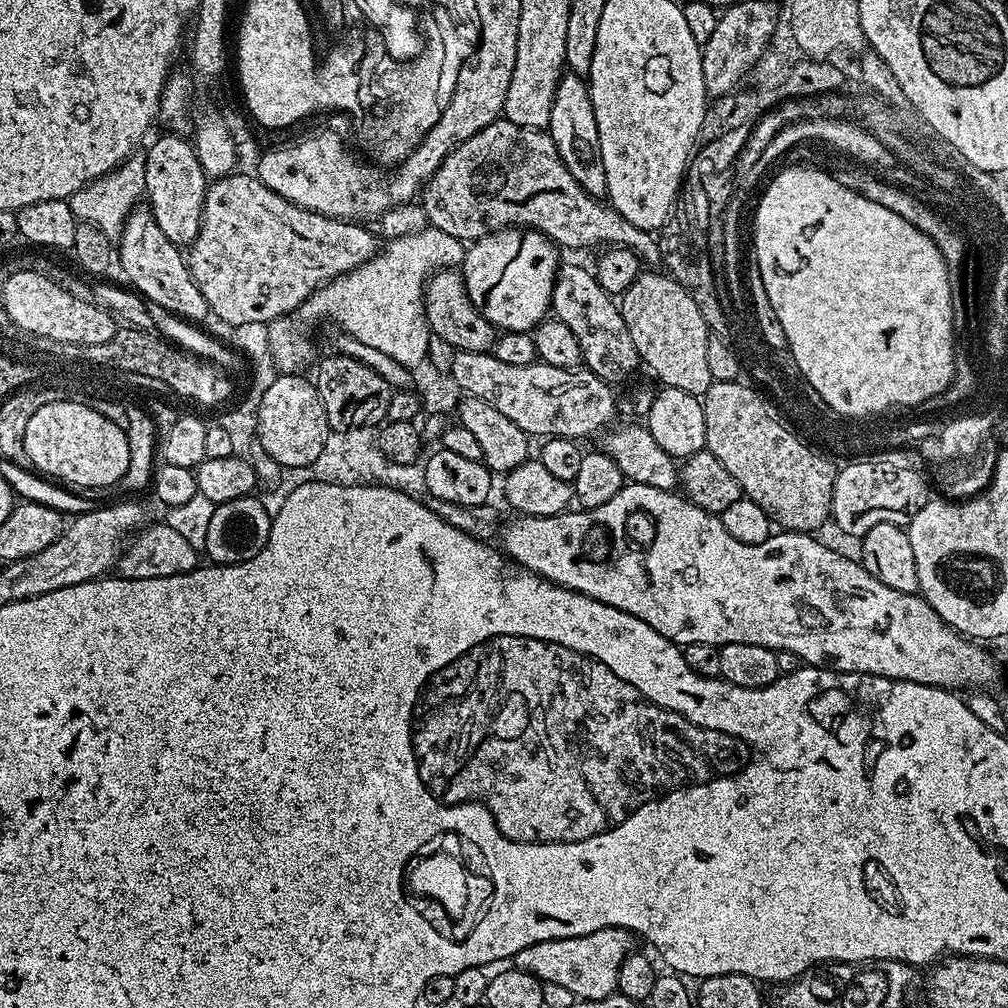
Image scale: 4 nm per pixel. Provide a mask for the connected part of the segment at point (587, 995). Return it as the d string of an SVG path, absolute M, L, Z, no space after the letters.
M603 928L581 936L534 942L534 946L518 950L510 964L513 968L538 977L544 984L570 990L570 994L574 994L577 1000L601 1000L617 991L619 968L633 951L632 940L633 933L627 928Z

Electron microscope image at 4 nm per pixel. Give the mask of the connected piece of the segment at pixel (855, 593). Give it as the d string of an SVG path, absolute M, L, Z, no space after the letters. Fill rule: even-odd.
M625 483L618 490L618 494L597 509L569 510L559 512L556 516L522 516L517 515L503 525L504 548L511 559L517 564L536 572L539 576L549 580L552 584L561 584L564 588L573 588L583 596L594 598L603 604L614 606L626 614L634 614L639 620L645 620L658 634L672 641L677 646L693 644L694 642L706 642L723 646L728 643L750 643L768 647L773 650L785 648L794 654L798 654L805 665L814 668L830 668L833 672L868 672L871 676L885 676L891 680L909 680L935 688L947 688L949 690L988 690L996 680L996 660L987 652L987 647L973 642L969 637L962 636L951 628L937 612L924 600L923 596L911 592L899 592L890 590L890 586L882 586L878 578L874 578L865 570L864 565L827 548L820 540L815 540L815 535L806 532L790 532L787 530L777 531L766 542L757 544L743 544L738 538L726 531L722 526L719 515L707 512L692 504L683 495L676 496L675 491L667 492L658 490L654 486L645 484ZM648 524L656 524L652 532L652 541L648 544Z

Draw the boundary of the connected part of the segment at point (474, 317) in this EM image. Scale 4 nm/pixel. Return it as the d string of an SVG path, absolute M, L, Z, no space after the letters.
M446 268L428 277L424 285L424 313L432 335L449 343L455 351L492 352L496 347L498 329L485 318L477 304L470 302L463 271Z

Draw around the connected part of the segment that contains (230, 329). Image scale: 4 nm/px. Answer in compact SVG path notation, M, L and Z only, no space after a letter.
M208 310L206 316L200 322L209 334L218 337L237 353L242 352L246 354L253 365L252 388L249 390L244 402L239 406L238 410L232 410L223 417L219 417L218 420L223 429L226 430L226 434L230 435L230 438L233 440L233 455L246 458L249 454L250 444L255 440L257 408L261 405L262 397L266 394L266 391L269 390L271 383L275 382L280 375L277 368L274 366L273 354L270 352L268 325L258 322L234 324L232 322L223 321L222 318L218 317L210 310Z

